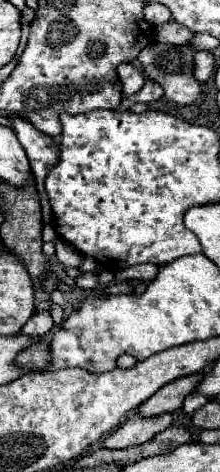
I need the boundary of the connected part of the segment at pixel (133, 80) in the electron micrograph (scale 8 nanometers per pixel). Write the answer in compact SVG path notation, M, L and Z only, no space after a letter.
M120 64L116 68L116 72L118 72L118 78L122 82L122 94L124 96L132 96L132 94L136 94L144 86L144 76L142 76L136 66Z

